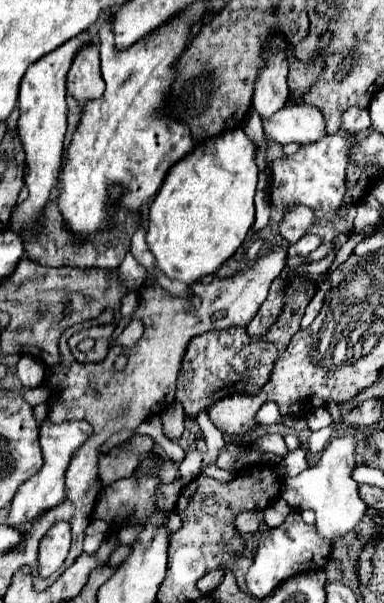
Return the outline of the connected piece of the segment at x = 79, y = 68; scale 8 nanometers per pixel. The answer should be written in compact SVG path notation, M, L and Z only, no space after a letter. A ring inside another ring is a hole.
M95 43L83 45L67 73L67 91L77 101L89 101L103 95L105 83L99 71L99 49Z

